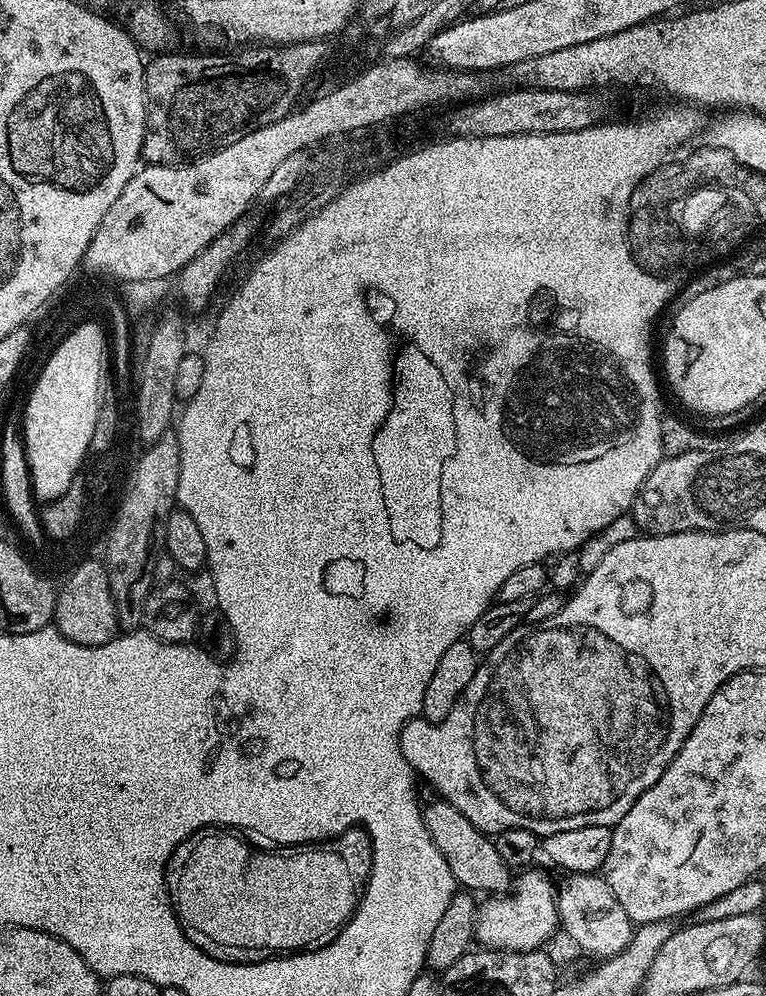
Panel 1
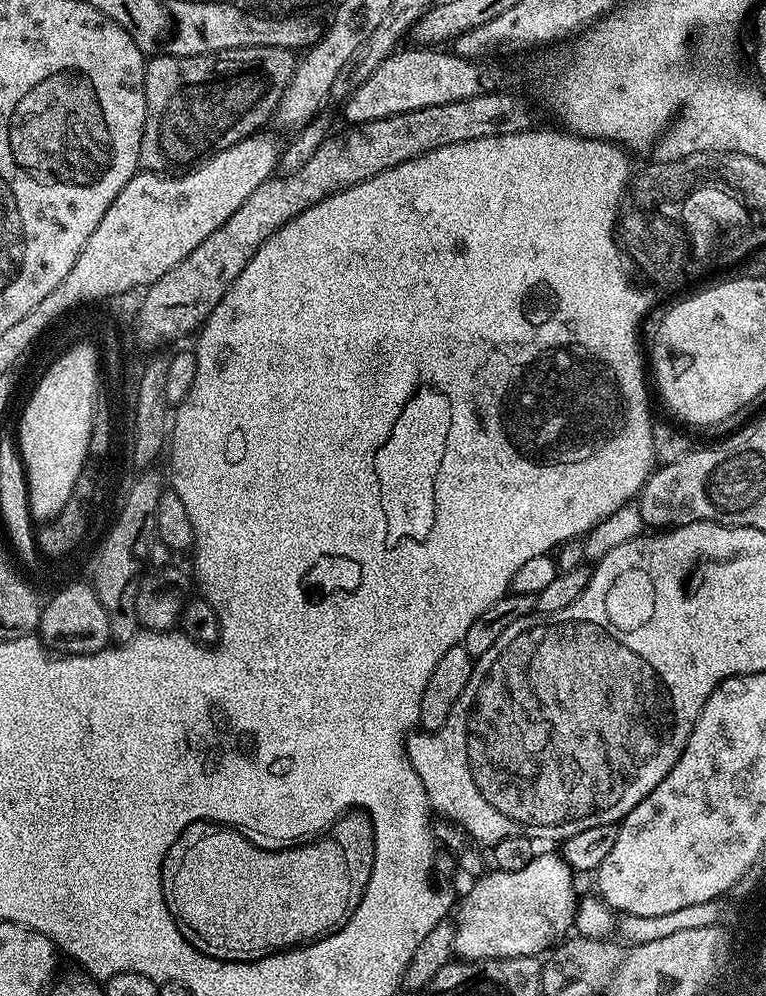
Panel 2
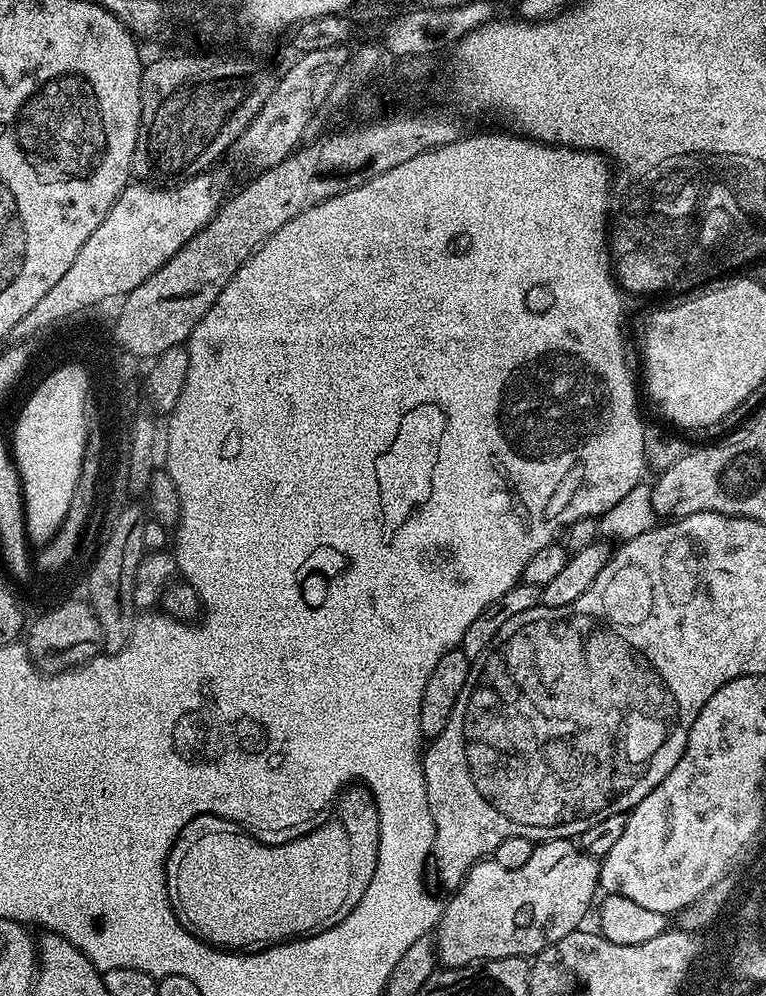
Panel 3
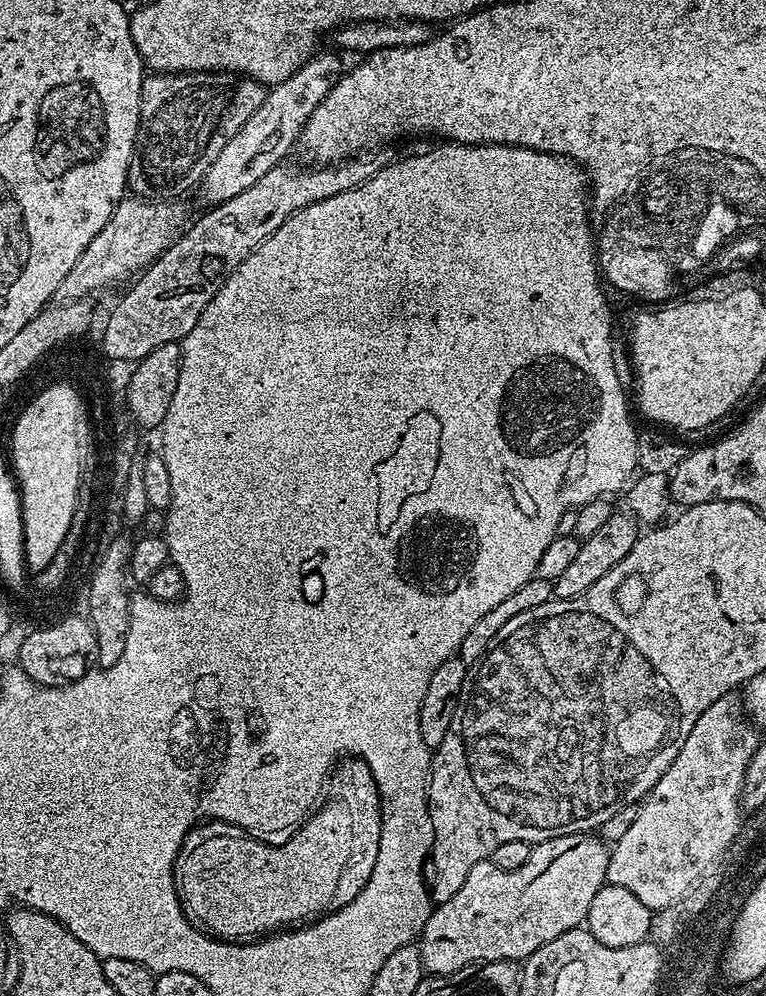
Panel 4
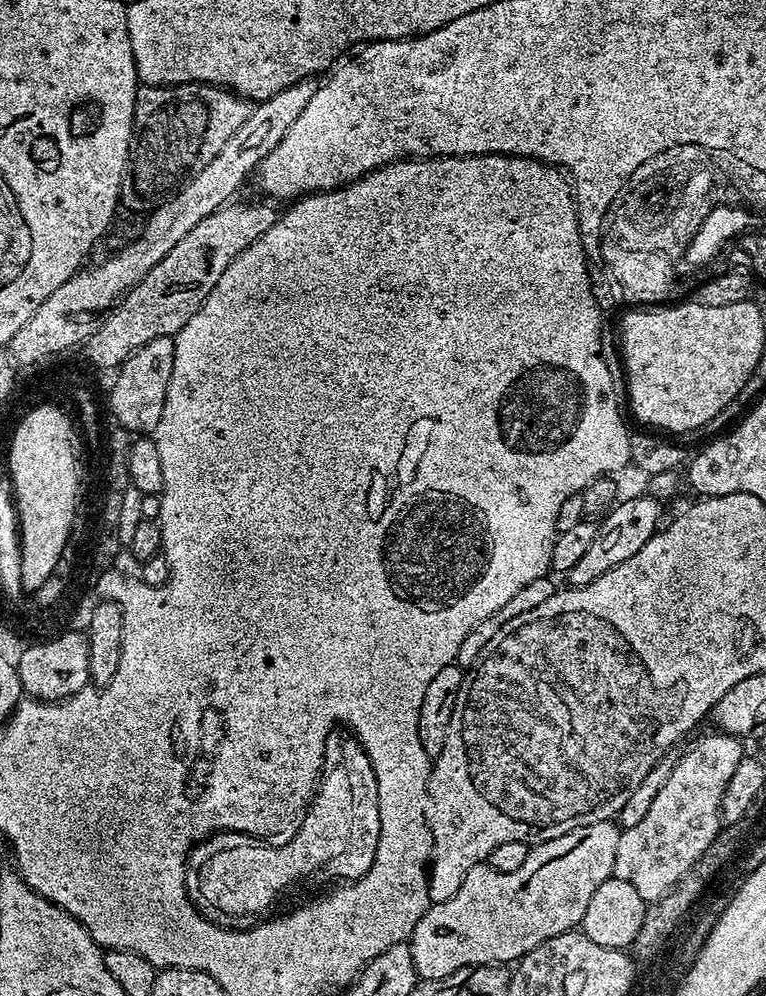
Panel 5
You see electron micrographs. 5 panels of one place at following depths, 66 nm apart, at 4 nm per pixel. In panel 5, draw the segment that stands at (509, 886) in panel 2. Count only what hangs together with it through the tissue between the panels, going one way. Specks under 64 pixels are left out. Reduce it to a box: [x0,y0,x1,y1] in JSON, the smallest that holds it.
[408,820,621,980]

